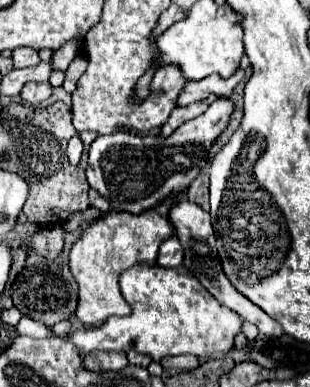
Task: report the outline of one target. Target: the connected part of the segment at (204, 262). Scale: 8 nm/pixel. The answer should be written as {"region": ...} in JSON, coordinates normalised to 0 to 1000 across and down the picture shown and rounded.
{"region":[[[577,519],[565,525],[552,556],[558,566],[558,581],[565,581],[565,607],[577,612],[577,623],[590,628],[590,643],[597,643],[597,674],[590,685],[648,726],[648,736],[726,793],[739,793],[745,804],[765,804],[790,829],[829,840],[835,860],[861,866],[861,871],[894,871],[913,860],[906,840],[894,840],[894,829],[881,829],[848,798],[835,798],[829,788],[816,788],[816,778],[803,778],[790,762],[765,757],[765,747],[752,742],[752,731],[726,716],[726,700],[713,690],[713,669],[706,669],[706,654],[700,654],[700,638],[694,638],[694,597],[687,597],[687,581],[681,581],[681,561],[668,545],[655,545],[642,530],[616,525],[616,519]]]}

